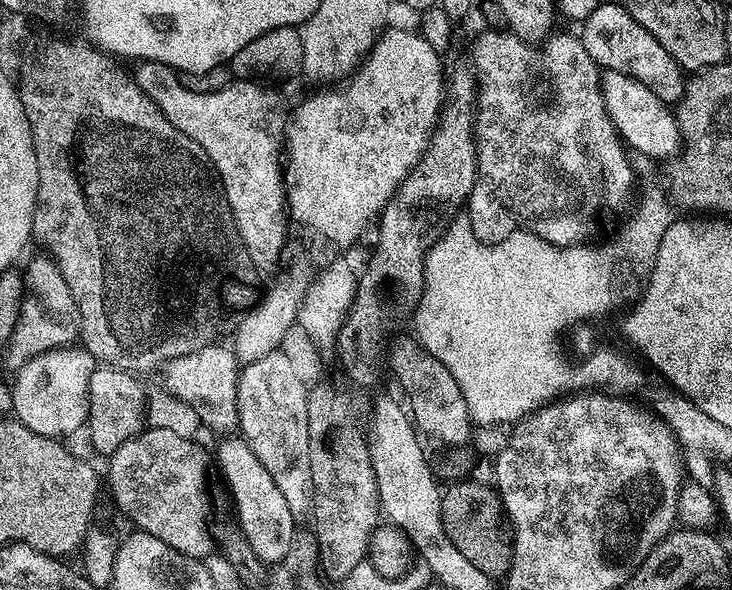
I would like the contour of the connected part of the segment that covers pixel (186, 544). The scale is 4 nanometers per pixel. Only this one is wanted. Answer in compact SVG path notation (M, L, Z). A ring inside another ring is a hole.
M151 426L145 427L144 431L138 433L138 435L135 436L134 438L130 438L126 442L122 442L122 446L118 446L118 450L116 452L111 453L109 460L112 460L112 461L110 461L108 464L108 482L107 482L107 478L106 478L106 484L107 484L107 486L109 484L109 486L112 487L112 496L114 499L116 499L116 504L118 507L120 507L121 514L124 516L129 516L129 518L132 519L134 523L136 523L133 525L135 525L135 527L137 529L139 529L139 531L149 532L150 534L154 534L154 536L156 538L162 538L174 550L178 550L179 552L181 552L182 554L186 554L187 556L195 556L197 558L207 558L207 557L213 555L213 552L214 552L214 536L213 536L213 540L212 540L212 532L210 529L208 529L208 458L209 458L209 462L210 462L210 456L209 456L209 453L207 456L207 454L204 453L203 450L200 449L199 446L195 444L196 442L197 441L195 439L192 439L192 438L188 439L186 437L182 437L181 435L174 434L173 430L158 429L158 428L154 428Z

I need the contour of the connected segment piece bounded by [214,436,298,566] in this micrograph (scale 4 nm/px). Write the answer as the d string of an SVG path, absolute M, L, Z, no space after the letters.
M240 436L224 439L218 446L216 456L214 452L214 458L215 461L217 458L218 466L234 496L239 531L253 547L254 554L269 566L274 566L284 556L289 557L298 525L290 512L290 506L275 485L274 478L258 461L247 440Z

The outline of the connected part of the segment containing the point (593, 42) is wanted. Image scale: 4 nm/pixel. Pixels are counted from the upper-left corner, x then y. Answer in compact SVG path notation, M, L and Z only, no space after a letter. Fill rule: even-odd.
M601 2L598 10L579 25L578 39L601 69L618 70L646 86L663 104L672 106L684 95L685 73L679 62L668 53L666 46L638 23L622 6L614 2Z

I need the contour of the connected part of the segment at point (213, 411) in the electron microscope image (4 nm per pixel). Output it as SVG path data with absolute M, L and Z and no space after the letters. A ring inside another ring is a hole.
M214 344L201 345L182 358L169 361L165 365L165 389L184 402L190 404L198 414L201 425L207 429L220 429L222 424L239 423L237 412L237 382L239 380L240 363L235 351Z

